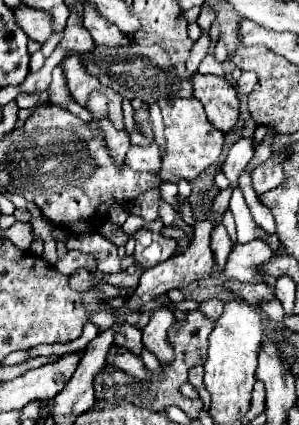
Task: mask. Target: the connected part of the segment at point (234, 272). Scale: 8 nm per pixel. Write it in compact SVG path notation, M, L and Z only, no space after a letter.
M262 239L250 241L250 243L236 243L228 261L226 261L226 269L224 275L226 280L237 280L240 282L252 283L252 281L264 281L266 285L274 285L276 279L270 275L262 275L258 271L258 265L268 263L274 257L272 247L268 243L264 243Z

